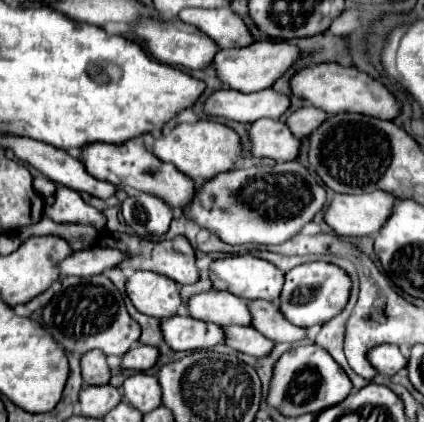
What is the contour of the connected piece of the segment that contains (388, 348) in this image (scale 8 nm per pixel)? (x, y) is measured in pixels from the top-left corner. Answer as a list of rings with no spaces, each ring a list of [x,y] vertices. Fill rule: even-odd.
[[[379,344],[367,352],[367,360],[371,366],[385,376],[397,374],[401,368],[405,368],[407,358],[401,354],[401,350],[393,344]]]

